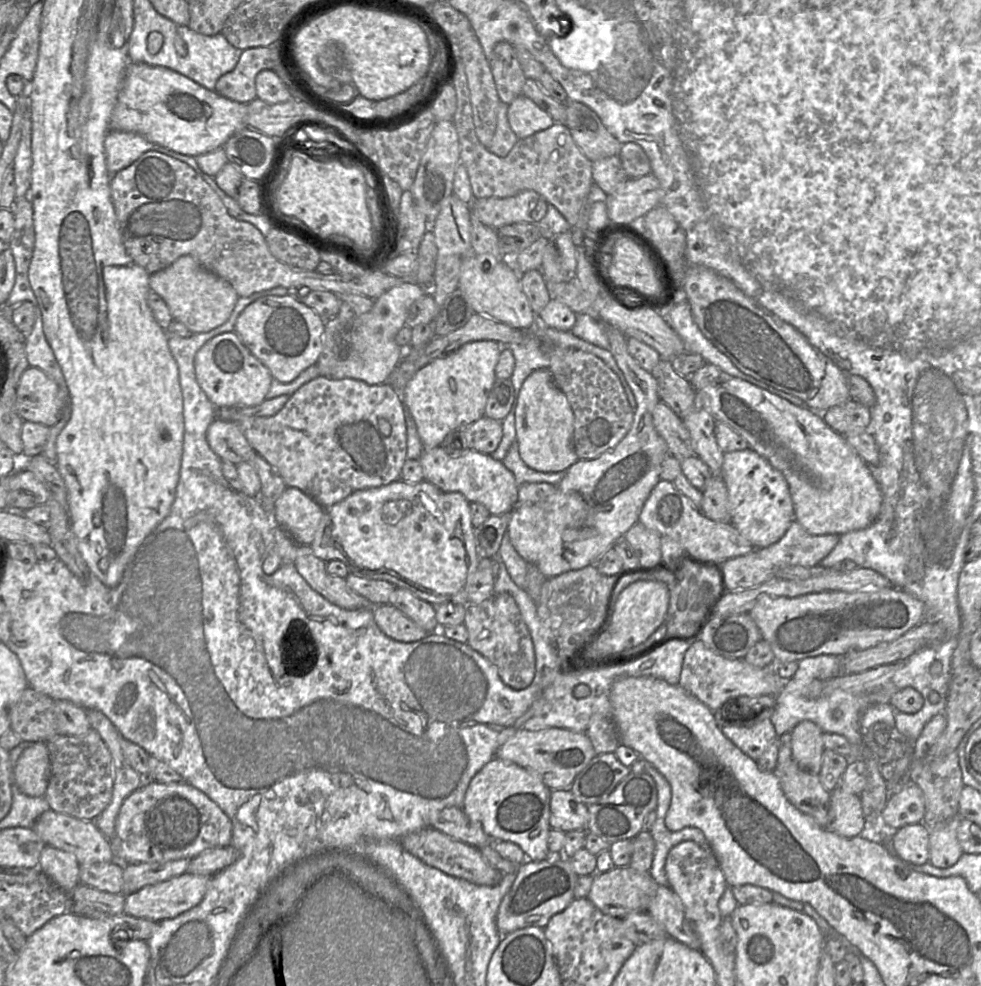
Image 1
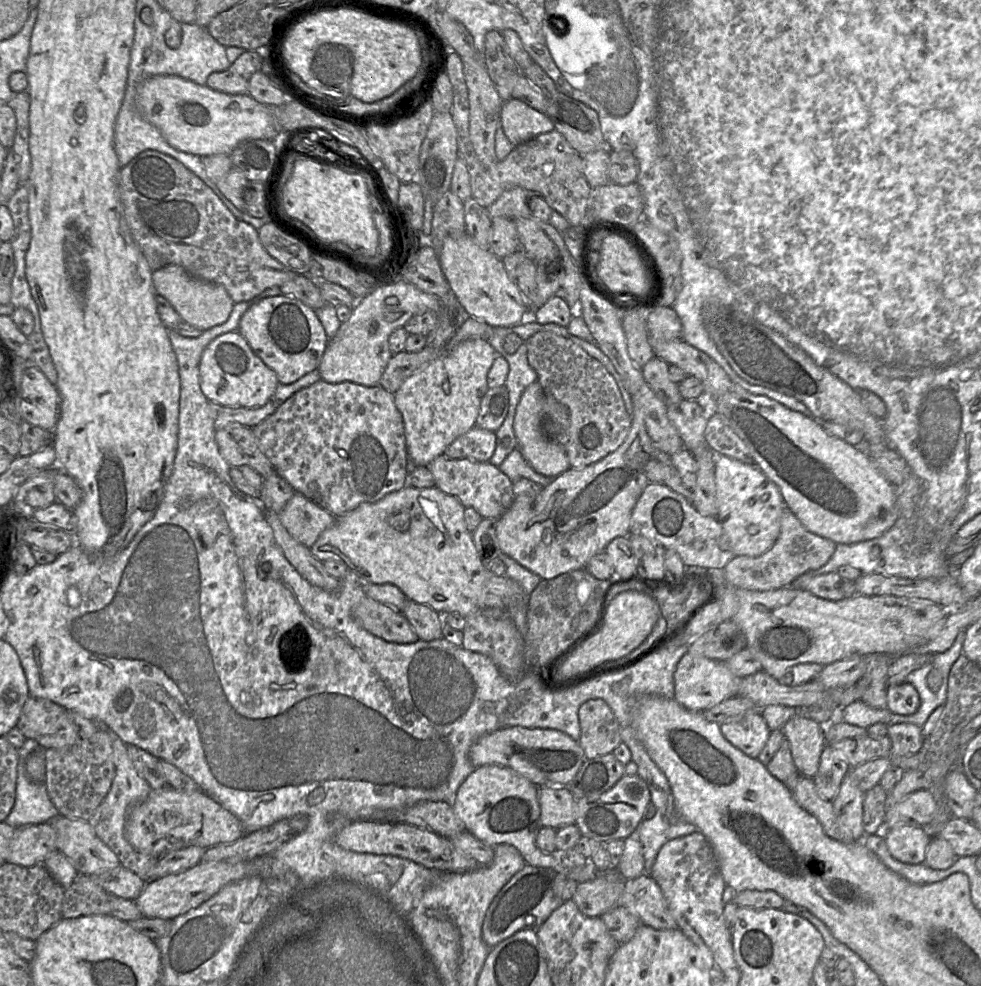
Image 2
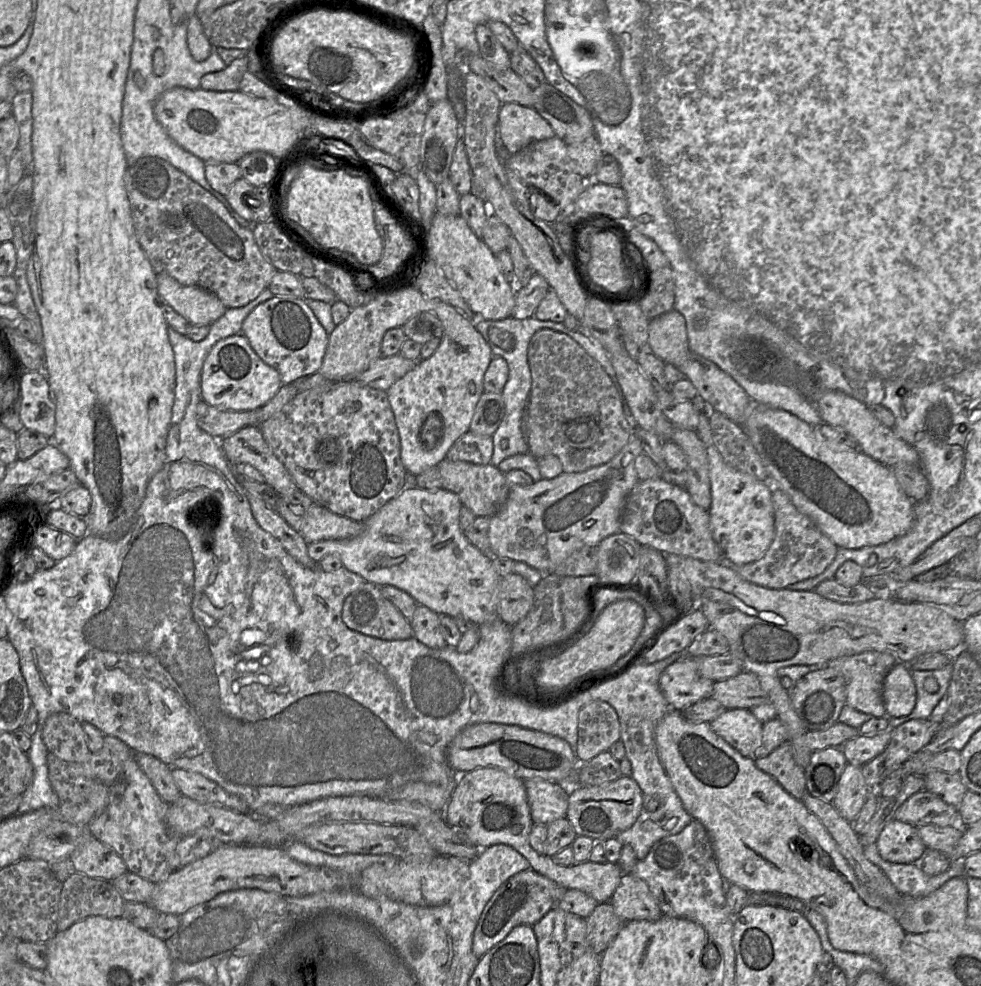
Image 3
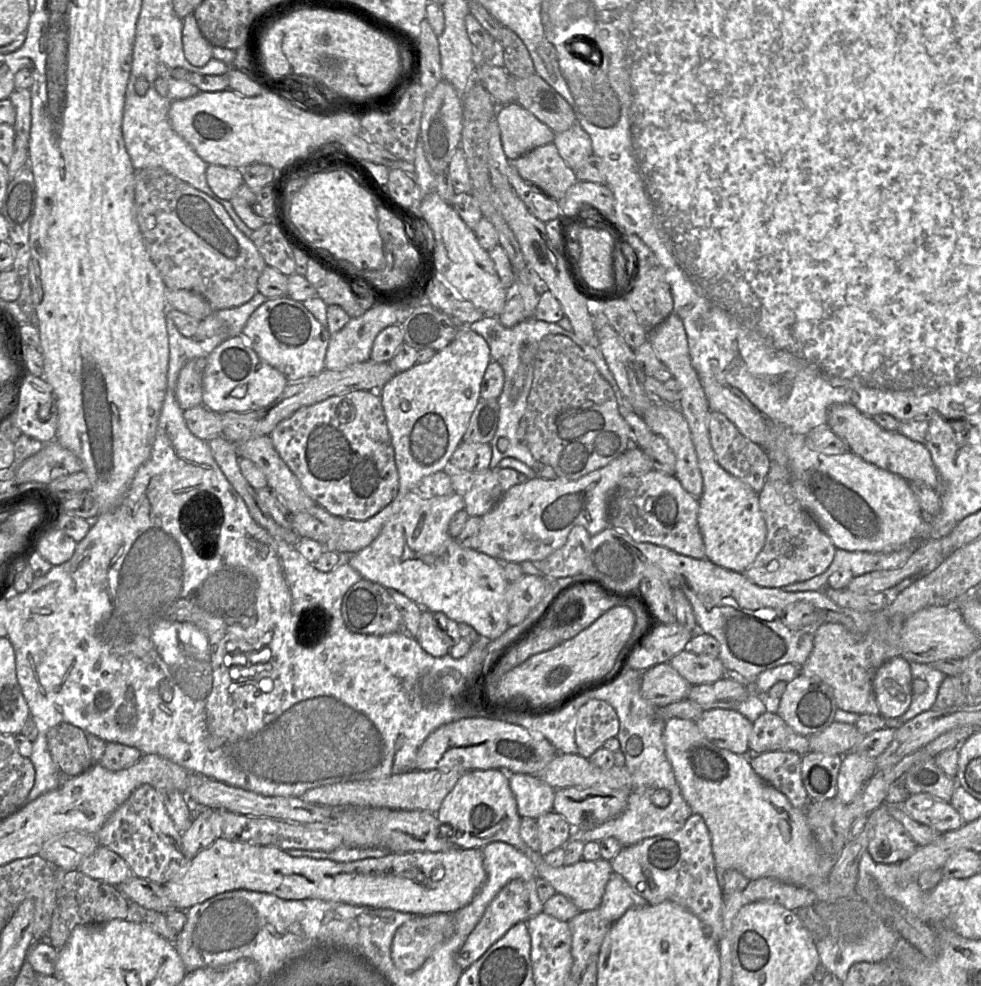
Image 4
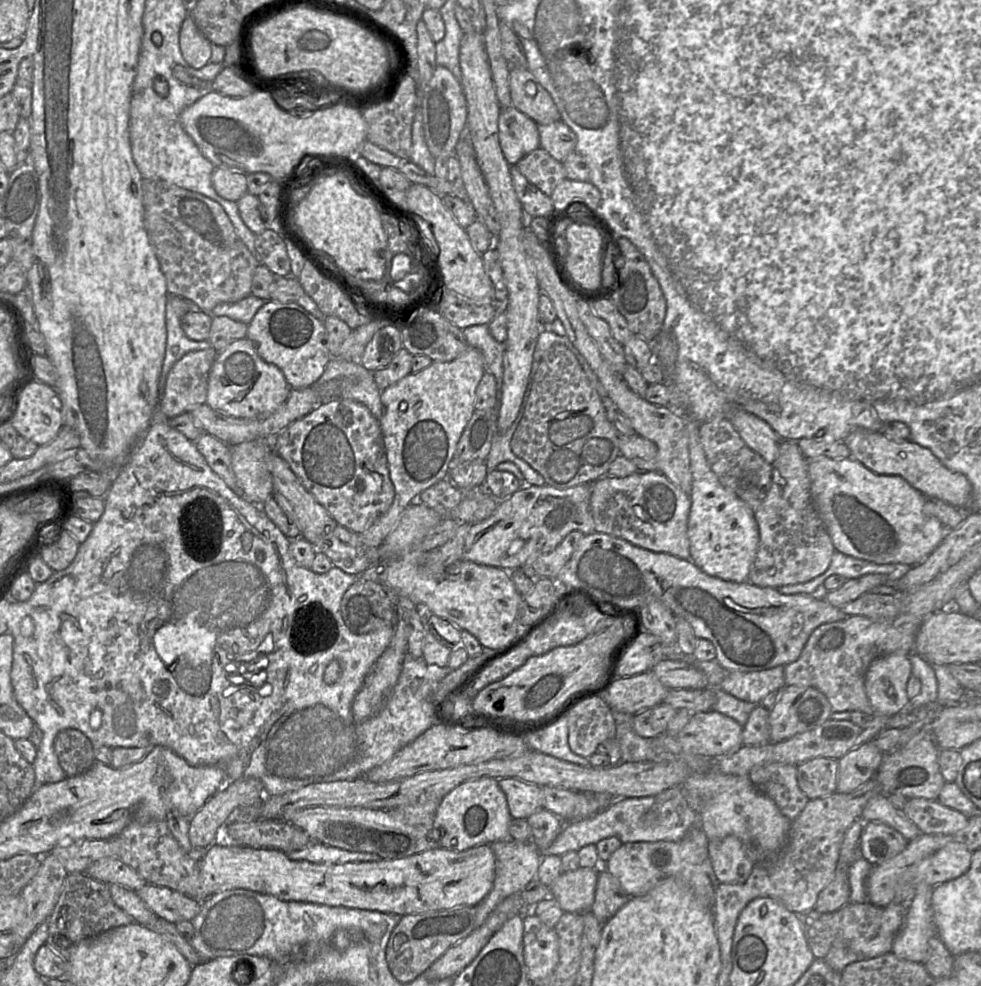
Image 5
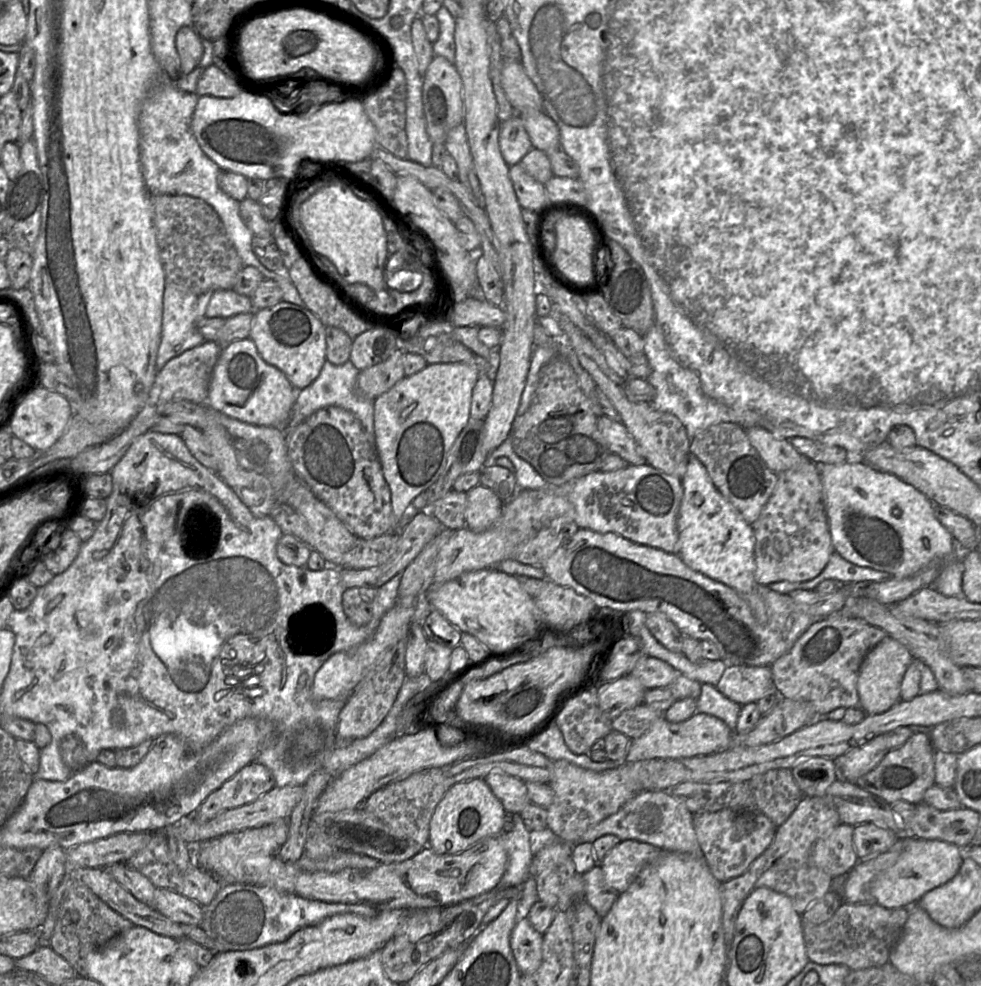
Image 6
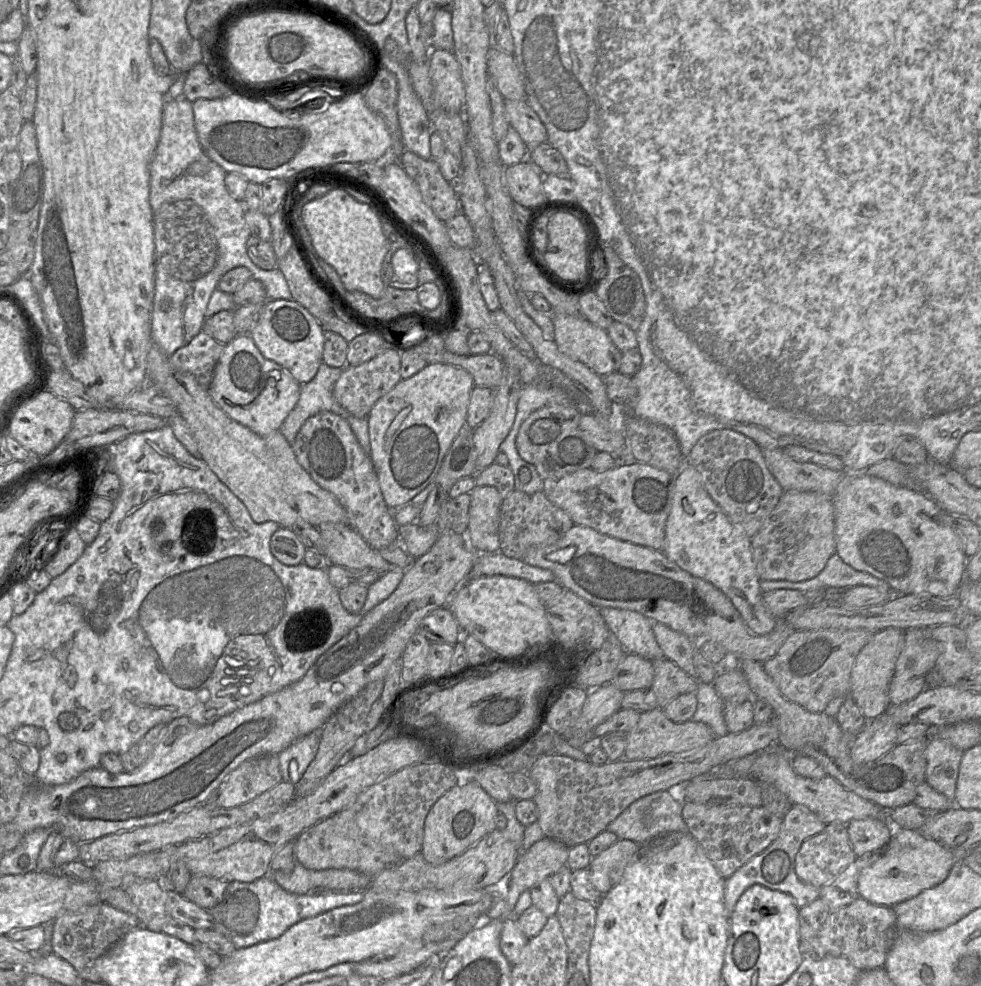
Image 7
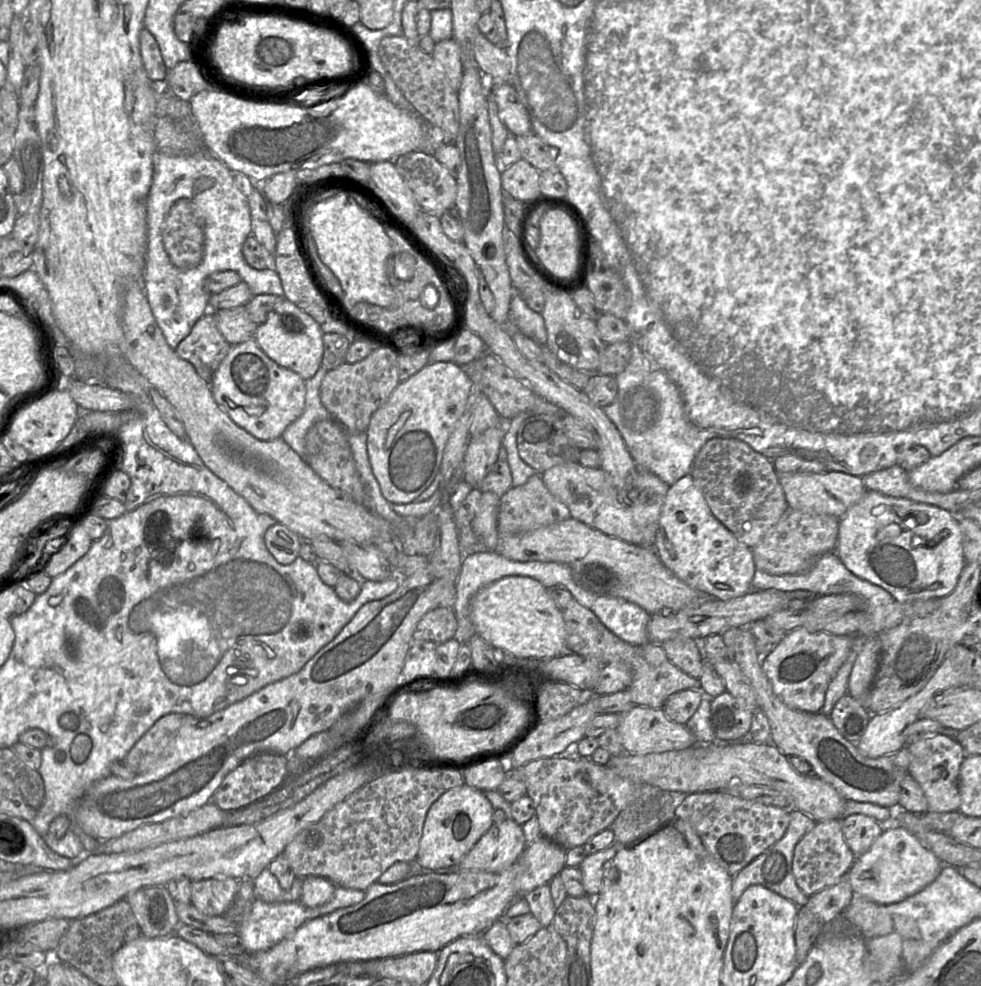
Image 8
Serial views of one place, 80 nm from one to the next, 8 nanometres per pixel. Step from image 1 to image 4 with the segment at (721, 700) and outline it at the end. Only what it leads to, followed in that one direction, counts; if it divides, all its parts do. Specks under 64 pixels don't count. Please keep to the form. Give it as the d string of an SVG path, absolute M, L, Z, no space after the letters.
M666 662L644 671L640 677L640 688L646 700L661 707L686 699L691 685Z

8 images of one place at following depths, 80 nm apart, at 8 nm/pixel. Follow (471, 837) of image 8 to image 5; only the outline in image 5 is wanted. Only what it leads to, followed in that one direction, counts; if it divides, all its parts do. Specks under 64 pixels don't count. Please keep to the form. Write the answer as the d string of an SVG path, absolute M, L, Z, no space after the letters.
M481 777L463 782L442 799L434 816L433 827L440 830L440 848L465 851L496 841L511 841L511 819L507 799L498 779Z

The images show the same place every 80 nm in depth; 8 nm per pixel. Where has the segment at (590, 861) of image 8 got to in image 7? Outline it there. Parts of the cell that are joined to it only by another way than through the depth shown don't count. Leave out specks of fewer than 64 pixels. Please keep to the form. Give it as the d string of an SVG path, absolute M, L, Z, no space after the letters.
M618 839L609 848L593 857L590 865L590 878L594 887L606 894L613 887L609 872L612 869L625 869L635 858L641 845L632 840Z

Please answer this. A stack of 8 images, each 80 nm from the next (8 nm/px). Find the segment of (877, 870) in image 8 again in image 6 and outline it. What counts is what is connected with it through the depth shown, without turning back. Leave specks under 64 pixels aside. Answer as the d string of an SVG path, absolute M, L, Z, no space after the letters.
M910 835L900 836L898 841L902 837L906 841L906 846L897 861L893 866L878 874L871 886L871 892L876 904L886 908L901 908L913 905L925 893L951 880L958 873L964 860L963 850L954 844L939 840L916 838Z

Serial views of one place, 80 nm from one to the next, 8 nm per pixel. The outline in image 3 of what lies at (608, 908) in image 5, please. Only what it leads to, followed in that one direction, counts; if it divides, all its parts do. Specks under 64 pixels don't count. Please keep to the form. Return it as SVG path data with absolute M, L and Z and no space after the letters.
M622 874L610 903L625 922L657 921L663 916L646 882L632 874Z

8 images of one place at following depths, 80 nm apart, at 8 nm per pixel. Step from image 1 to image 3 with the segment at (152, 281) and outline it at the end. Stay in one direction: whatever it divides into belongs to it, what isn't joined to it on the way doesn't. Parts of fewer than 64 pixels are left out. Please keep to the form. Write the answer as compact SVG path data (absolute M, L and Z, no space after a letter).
M166 273L157 274L158 294L191 325L210 326L227 310L212 292L199 286L185 286Z

